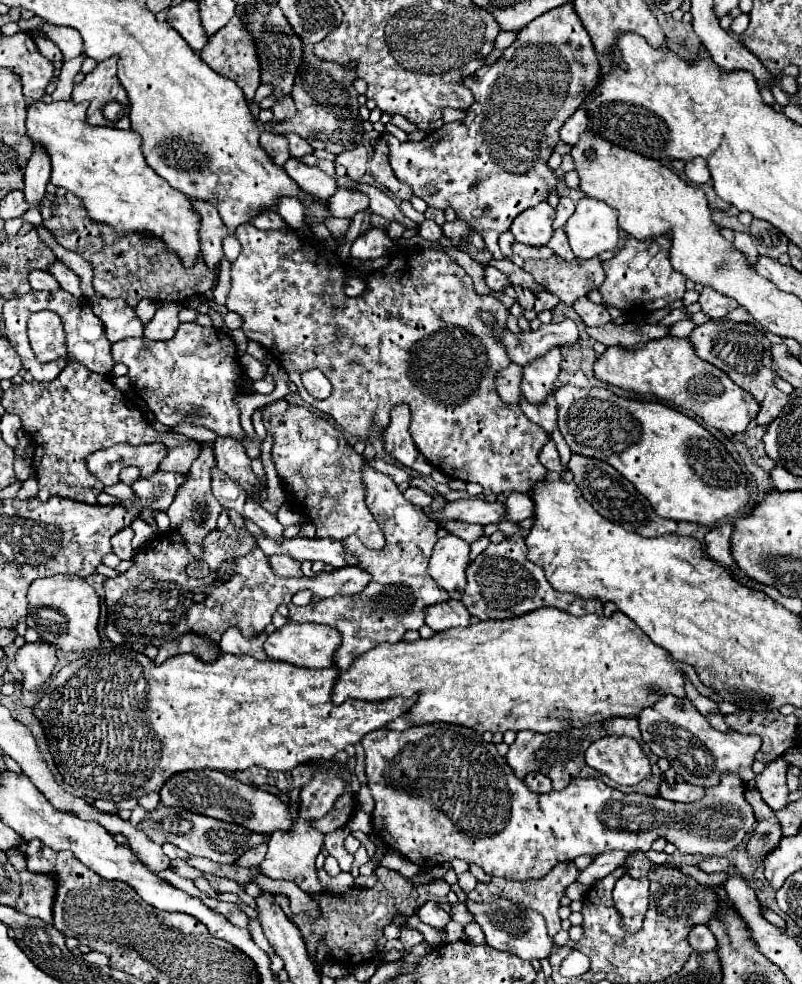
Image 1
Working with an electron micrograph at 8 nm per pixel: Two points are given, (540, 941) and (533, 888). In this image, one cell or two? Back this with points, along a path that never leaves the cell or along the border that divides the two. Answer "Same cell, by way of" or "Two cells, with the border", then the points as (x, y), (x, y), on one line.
Two cells, with the border (468, 899), (479, 901), (480, 903), (489, 903), (505, 897), (521, 907), (530, 908), (535, 912), (541, 913), (546, 920), (548, 933), (552, 938)

